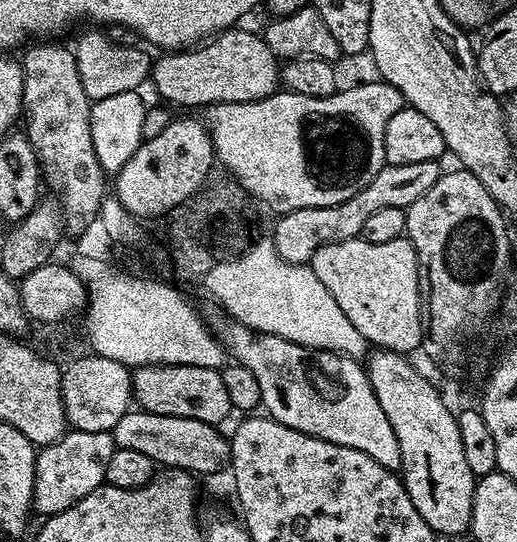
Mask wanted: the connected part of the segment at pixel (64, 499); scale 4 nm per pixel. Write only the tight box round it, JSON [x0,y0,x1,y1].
[33,429,116,518]

